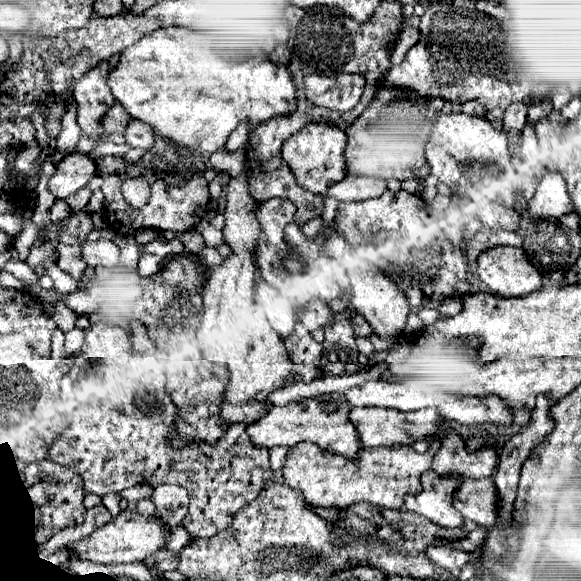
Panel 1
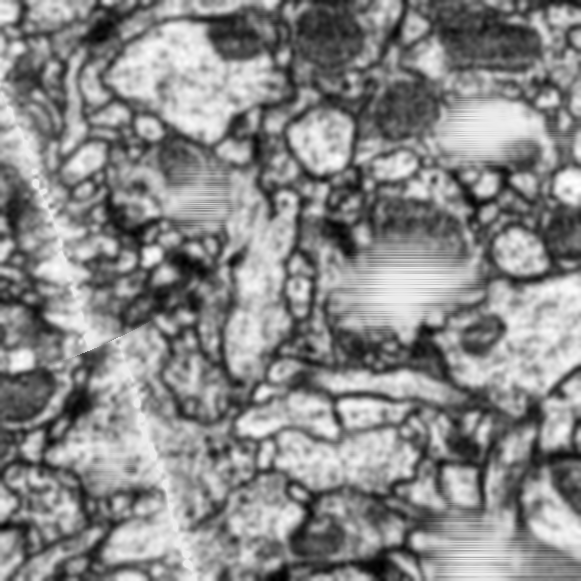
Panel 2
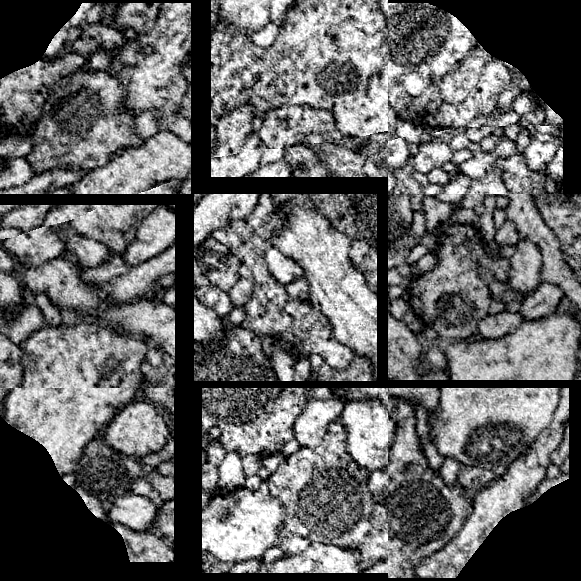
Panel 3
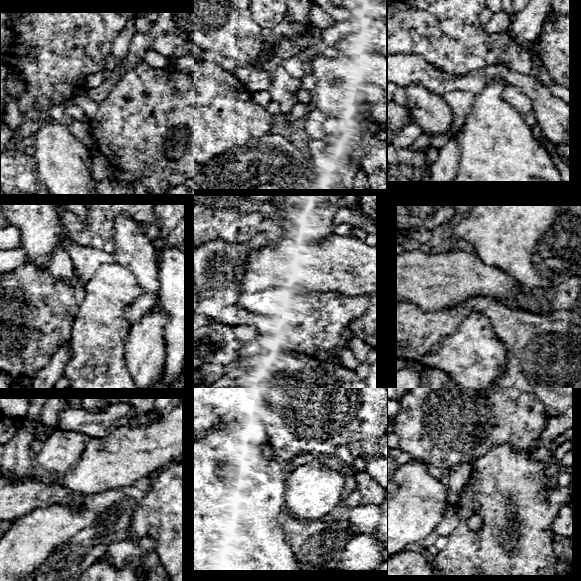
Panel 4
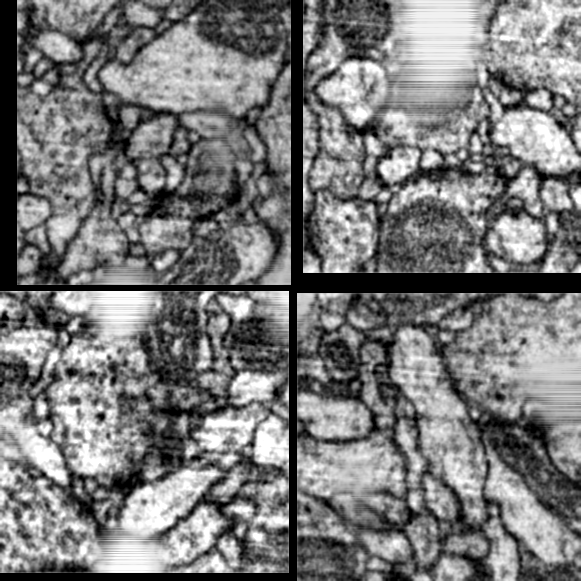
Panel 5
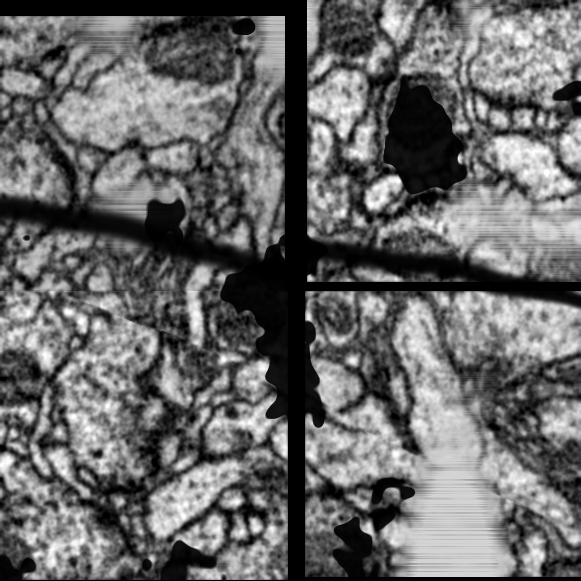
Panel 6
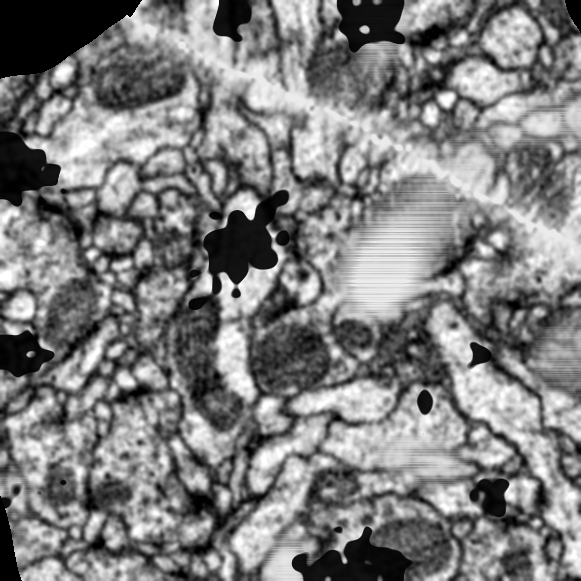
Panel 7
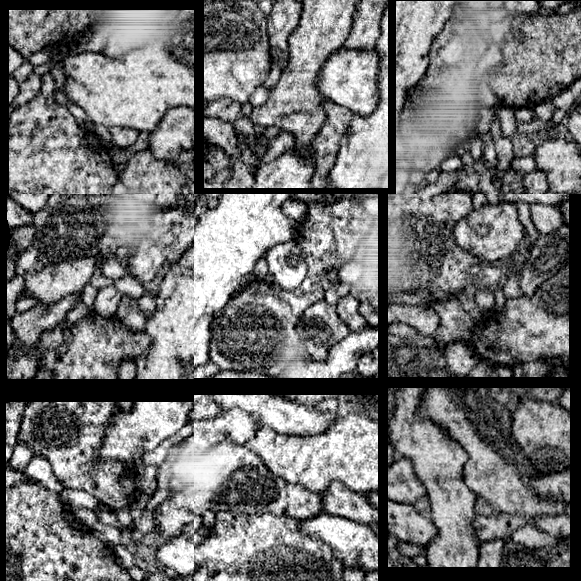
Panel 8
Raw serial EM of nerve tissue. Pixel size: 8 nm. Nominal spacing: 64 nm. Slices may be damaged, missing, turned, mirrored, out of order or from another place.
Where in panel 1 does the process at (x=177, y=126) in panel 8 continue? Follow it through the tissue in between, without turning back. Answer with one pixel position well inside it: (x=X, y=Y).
(x=75, y=171)

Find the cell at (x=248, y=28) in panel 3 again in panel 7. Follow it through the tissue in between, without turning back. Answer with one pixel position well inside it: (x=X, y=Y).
(x=305, y=487)

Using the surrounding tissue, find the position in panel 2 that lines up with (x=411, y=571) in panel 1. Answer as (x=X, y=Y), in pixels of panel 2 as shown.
(x=402, y=559)

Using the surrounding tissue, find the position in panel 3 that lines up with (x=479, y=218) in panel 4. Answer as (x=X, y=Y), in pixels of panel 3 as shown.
(x=481, y=358)

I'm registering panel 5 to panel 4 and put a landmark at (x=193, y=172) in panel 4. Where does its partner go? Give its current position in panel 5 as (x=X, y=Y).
(x=153, y=382)

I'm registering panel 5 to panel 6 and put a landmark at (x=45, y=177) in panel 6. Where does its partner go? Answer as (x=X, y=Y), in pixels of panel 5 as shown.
(x=89, y=131)

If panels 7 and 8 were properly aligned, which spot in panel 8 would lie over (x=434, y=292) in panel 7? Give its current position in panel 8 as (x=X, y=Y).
(x=405, y=322)

